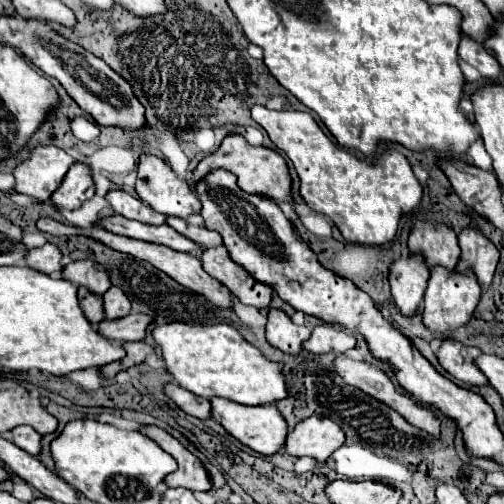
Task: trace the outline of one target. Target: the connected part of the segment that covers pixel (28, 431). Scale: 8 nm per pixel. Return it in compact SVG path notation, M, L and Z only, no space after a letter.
M21 425L21 427L15 427L11 431L13 435L13 443L19 445L23 451L31 453L31 455L39 455L43 445L41 445L41 435L33 429L33 427L27 427L27 425Z

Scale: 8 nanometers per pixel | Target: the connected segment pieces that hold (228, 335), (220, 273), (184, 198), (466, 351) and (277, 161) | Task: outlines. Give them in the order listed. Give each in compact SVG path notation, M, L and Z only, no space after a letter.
M167 323L153 329L153 339L161 347L175 383L199 397L225 397L241 405L269 405L289 395L283 365L269 361L233 325Z
M211 247L205 249L201 255L203 269L213 275L217 281L221 281L241 303L253 305L257 309L263 309L269 305L273 293L271 287L265 287L265 283L255 281L243 267L231 261L225 247Z
M143 153L139 157L139 171L137 171L135 189L137 189L137 195L143 203L147 203L151 209L155 209L157 213L163 213L163 215L175 215L175 217L187 219L189 215L199 213L199 209L201 209L199 199L191 191L189 183L185 179L181 179L161 157L155 157L151 153Z
M445 339L435 355L437 355L439 365L447 373L451 373L455 379L467 381L473 385L487 383L485 375L481 375L481 371L477 371L475 363L473 363L475 357L481 355L481 351L477 347L465 347L463 343L457 343L453 339Z
M237 133L227 135L215 153L203 157L197 169L193 171L191 185L195 185L199 179L203 179L213 169L231 171L237 177L237 185L247 193L267 195L279 203L291 203L291 177L289 177L285 159L273 149L267 149L263 145L251 145L243 135L237 135Z

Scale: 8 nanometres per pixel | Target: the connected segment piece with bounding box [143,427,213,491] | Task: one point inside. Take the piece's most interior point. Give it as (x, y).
(191, 474)

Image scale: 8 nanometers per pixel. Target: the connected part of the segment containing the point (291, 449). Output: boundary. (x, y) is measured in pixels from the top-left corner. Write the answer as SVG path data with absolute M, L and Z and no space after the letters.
M307 417L293 431L289 431L285 441L285 451L295 457L315 457L323 463L345 443L343 429L327 417Z

